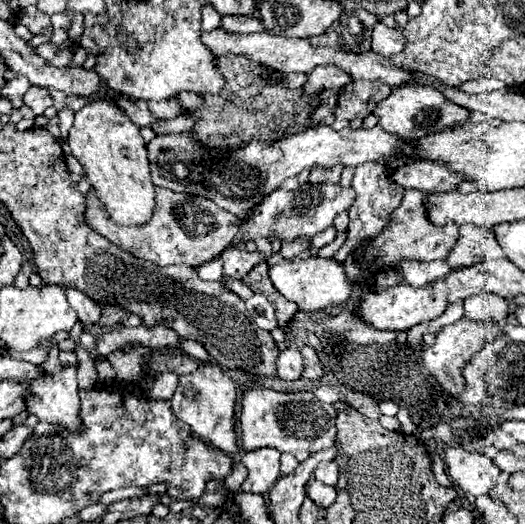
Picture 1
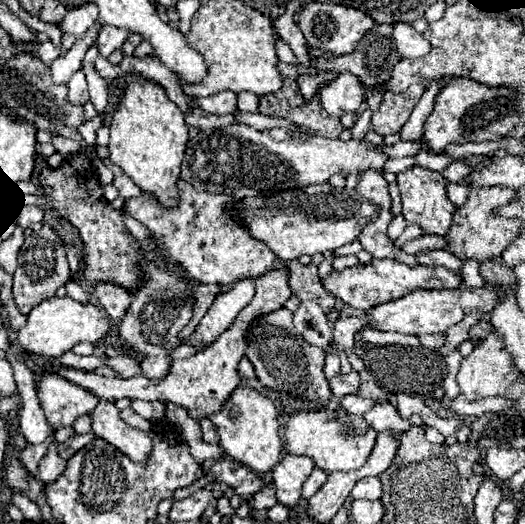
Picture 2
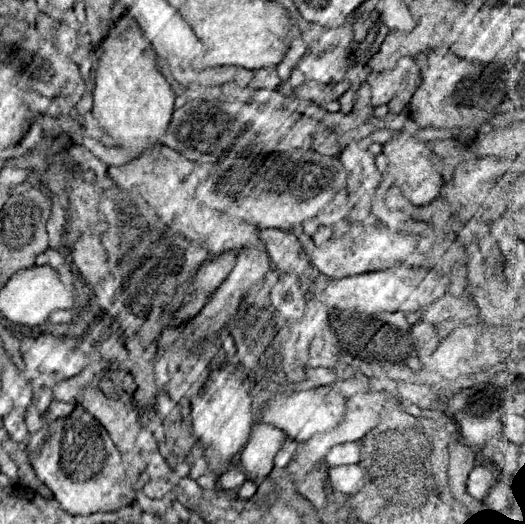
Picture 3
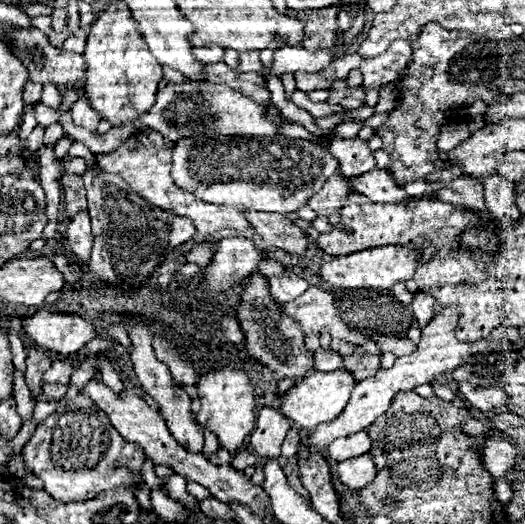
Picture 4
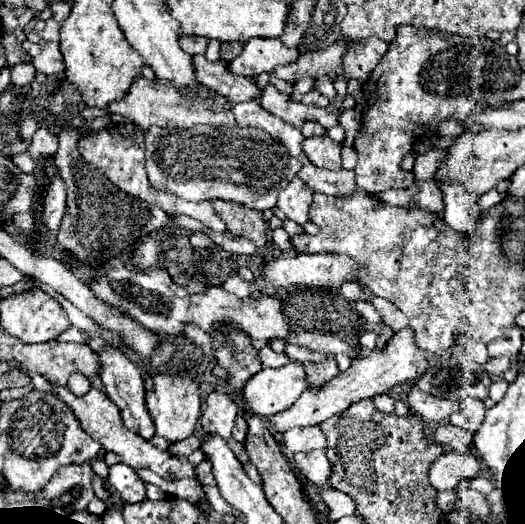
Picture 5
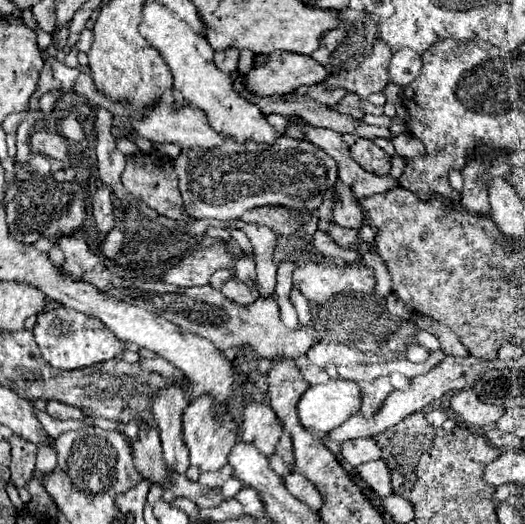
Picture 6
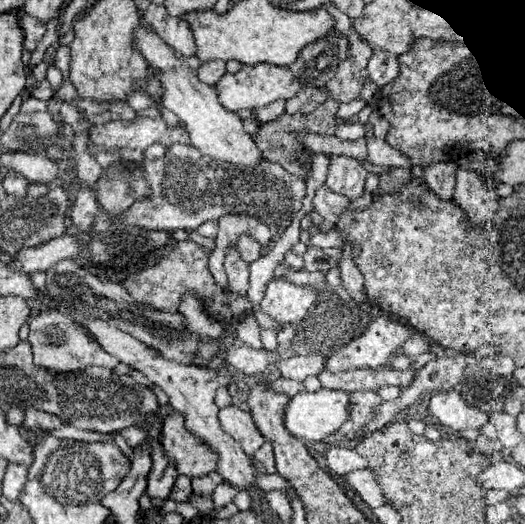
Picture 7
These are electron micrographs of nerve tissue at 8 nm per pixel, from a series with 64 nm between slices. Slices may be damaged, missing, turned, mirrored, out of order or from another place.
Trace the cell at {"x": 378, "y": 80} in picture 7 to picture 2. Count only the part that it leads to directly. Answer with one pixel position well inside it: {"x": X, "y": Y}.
{"x": 396, "y": 110}

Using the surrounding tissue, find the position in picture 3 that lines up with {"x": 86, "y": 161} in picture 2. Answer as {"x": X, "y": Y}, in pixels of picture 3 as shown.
{"x": 68, "y": 125}

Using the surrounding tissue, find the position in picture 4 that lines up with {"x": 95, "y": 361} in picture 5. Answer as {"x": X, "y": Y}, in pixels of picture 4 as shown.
{"x": 136, "y": 370}

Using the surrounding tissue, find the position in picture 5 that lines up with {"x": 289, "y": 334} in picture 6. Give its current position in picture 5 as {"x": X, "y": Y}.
{"x": 241, "y": 321}

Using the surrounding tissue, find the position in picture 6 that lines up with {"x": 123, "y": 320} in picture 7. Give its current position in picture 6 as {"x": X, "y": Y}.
{"x": 146, "y": 302}

